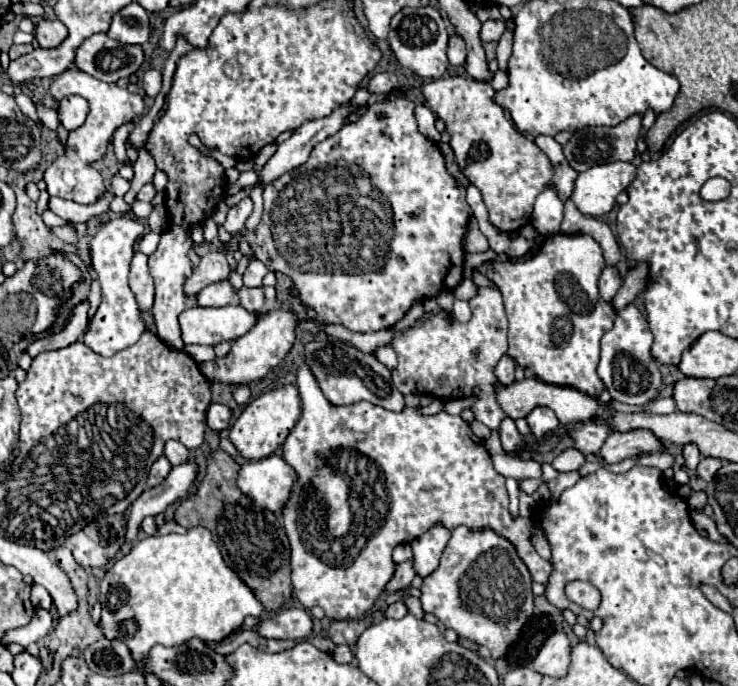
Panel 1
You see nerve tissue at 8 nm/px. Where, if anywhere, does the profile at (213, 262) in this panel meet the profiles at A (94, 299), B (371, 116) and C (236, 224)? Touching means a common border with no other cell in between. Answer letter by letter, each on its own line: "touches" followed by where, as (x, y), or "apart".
A: apart
B: touches (216, 250)
C: apart

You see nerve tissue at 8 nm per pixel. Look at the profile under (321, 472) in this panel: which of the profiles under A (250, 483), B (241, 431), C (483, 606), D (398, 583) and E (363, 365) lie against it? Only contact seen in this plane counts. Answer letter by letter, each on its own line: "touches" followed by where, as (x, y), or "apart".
A: touches (292, 483)
B: touches (299, 416)
C: touches (505, 539)
D: touches (390, 579)
E: touches (346, 404)

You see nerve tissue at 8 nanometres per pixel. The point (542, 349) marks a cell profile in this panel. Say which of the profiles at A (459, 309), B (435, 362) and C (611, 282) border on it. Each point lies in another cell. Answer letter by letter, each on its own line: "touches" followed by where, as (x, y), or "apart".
A: apart
B: touches (506, 317)
C: touches (598, 286)

